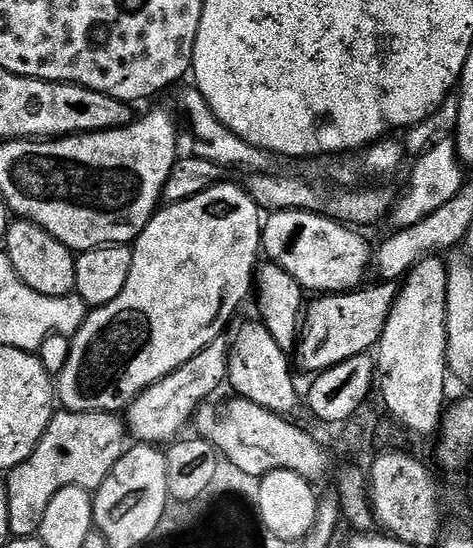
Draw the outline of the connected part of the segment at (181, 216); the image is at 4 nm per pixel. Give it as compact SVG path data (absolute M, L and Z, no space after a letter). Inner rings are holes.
M224 180L219 185L209 188L184 202L172 202L156 209L155 215L149 220L147 227L139 233L139 237L133 243L131 252L133 268L129 270L129 280L125 280L125 288L121 288L121 296L117 296L117 300L109 300L109 304L94 307L81 324L81 328L71 338L69 360L65 360L65 368L57 376L58 405L63 410L72 410L78 414L119 414L126 411L129 405L137 400L151 385L155 385L171 373L177 372L186 361L197 356L211 341L224 333L223 329L226 328L227 321L234 316L235 309L246 300L247 293L253 290L253 283L257 278L257 267L261 262L262 249L261 207L257 205L246 188L242 185L234 186L230 180Z

